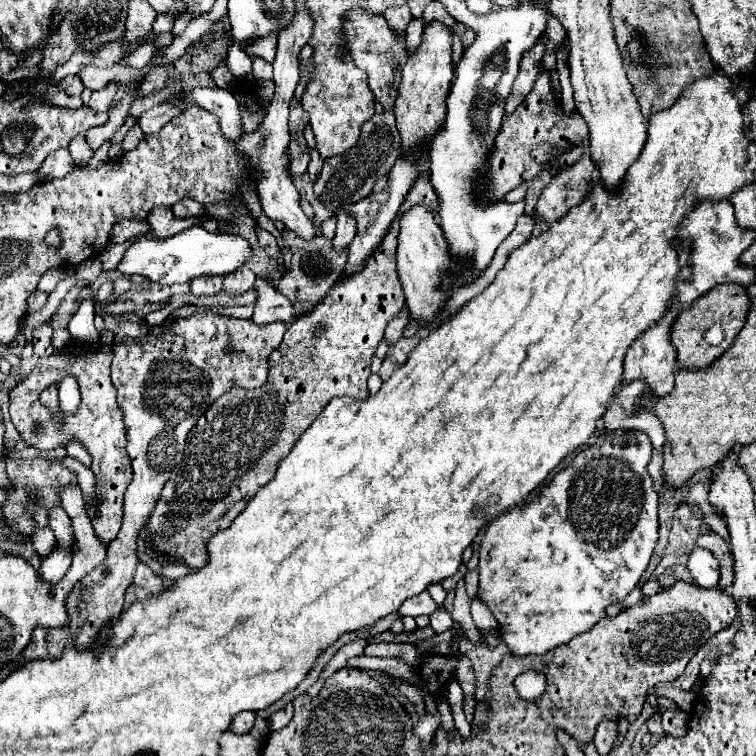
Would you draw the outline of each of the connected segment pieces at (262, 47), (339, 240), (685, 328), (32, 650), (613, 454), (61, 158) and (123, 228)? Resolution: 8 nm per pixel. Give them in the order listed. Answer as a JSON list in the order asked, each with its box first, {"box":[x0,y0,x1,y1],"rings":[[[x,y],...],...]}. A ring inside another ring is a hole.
[{"box":[246,34,277,62],"rings":[[[270,34],[266,38],[256,40],[252,46],[248,46],[246,52],[254,56],[262,56],[262,59],[267,62],[274,60],[277,52],[277,34]]]},{"box":[332,212,354,250],"rings":[[[338,212],[336,218],[338,218],[338,228],[336,228],[336,236],[332,238],[332,246],[334,250],[344,250],[354,238],[354,220],[350,220],[346,212]]]},{"box":[670,284,750,370],"rings":[[[722,284],[718,288],[712,288],[704,296],[700,296],[686,310],[682,310],[676,316],[676,320],[672,324],[672,332],[670,332],[672,346],[676,348],[676,354],[678,354],[678,368],[692,368],[692,370],[706,368],[718,356],[722,356],[732,346],[738,332],[742,330],[748,308],[750,308],[750,300],[746,296],[746,288],[742,288],[738,284]],[[712,324],[722,324],[722,330],[724,330],[724,340],[718,346],[710,346],[708,342],[704,342],[704,332]]]},{"box":[22,628,48,660],"rings":[[[38,628],[38,632],[34,632],[34,644],[30,644],[30,648],[26,648],[26,652],[22,652],[24,660],[42,660],[48,656],[48,648],[46,648],[46,632],[42,632]]]},{"box":[478,428,658,656],"rings":[[[602,428],[602,430],[598,430],[594,446],[584,446],[564,470],[556,472],[554,478],[542,488],[536,502],[530,502],[524,506],[514,506],[488,524],[482,544],[480,544],[478,600],[482,604],[486,604],[492,610],[492,614],[496,616],[504,644],[510,648],[512,654],[516,654],[516,656],[546,654],[550,648],[556,648],[556,644],[562,644],[562,642],[574,638],[576,634],[590,630],[598,620],[602,620],[606,616],[604,612],[610,604],[624,602],[624,598],[638,586],[638,582],[650,562],[650,556],[654,552],[654,546],[658,542],[658,494],[656,494],[654,482],[648,474],[650,460],[652,460],[652,442],[642,430],[612,430],[612,432],[608,432],[606,428]]]},{"box":[38,148,74,182],"rings":[[[64,148],[64,150],[56,150],[48,156],[48,160],[38,170],[38,176],[42,182],[52,180],[52,178],[64,178],[72,168],[74,168],[74,160],[72,160],[70,152]]]},{"box":[110,219,149,244],"rings":[[[124,219],[118,222],[110,232],[110,242],[121,244],[137,235],[149,233],[149,224],[143,220]]]}]

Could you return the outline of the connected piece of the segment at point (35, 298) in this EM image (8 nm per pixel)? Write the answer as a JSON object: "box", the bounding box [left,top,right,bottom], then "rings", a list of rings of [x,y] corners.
{"box":[28,289,48,312],"rings":[[[36,289],[28,298],[28,312],[40,312],[42,310],[48,299],[48,294],[41,292]]]}

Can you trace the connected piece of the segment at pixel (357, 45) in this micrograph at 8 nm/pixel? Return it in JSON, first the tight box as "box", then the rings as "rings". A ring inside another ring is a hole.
{"box":[344,8,408,110],"rings":[[[352,8],[350,12],[346,12],[344,18],[346,18],[346,24],[344,24],[346,48],[350,50],[356,66],[368,74],[368,84],[370,84],[370,90],[372,90],[376,102],[380,102],[384,106],[384,110],[394,110],[402,68],[406,66],[406,60],[408,60],[408,50],[406,50],[404,38],[398,36],[394,30],[390,30],[384,16],[372,14],[368,10]]]}

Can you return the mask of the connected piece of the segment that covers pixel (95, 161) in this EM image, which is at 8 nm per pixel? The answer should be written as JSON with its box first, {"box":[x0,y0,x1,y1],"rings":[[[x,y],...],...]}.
{"box":[87,142,111,170],"rings":[[[105,142],[95,151],[92,158],[88,161],[87,167],[92,170],[97,170],[101,168],[105,163],[109,161],[108,151],[111,147],[110,142]]]}

